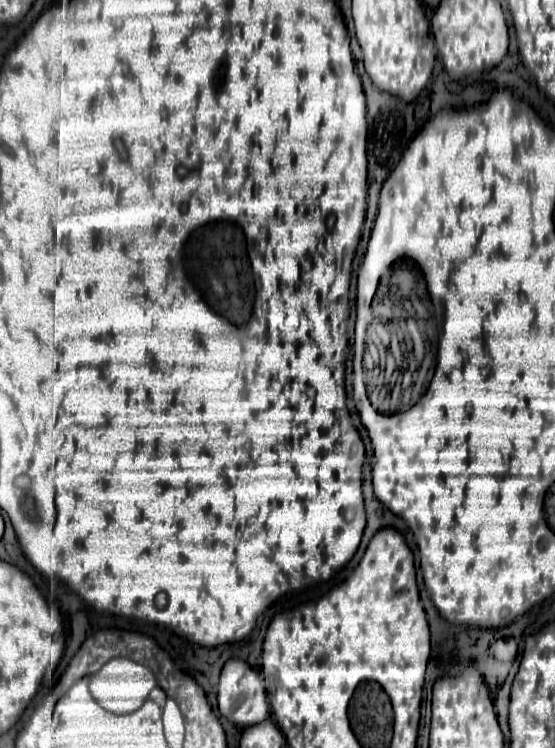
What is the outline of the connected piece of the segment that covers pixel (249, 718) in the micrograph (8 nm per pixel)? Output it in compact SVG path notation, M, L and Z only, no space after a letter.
M227 660L227 664L221 670L219 678L219 692L217 692L217 702L219 702L219 712L225 716L229 722L233 722L239 728L249 728L255 724L261 724L269 718L269 702L263 686L263 678L257 670L253 670L247 662L243 660Z

